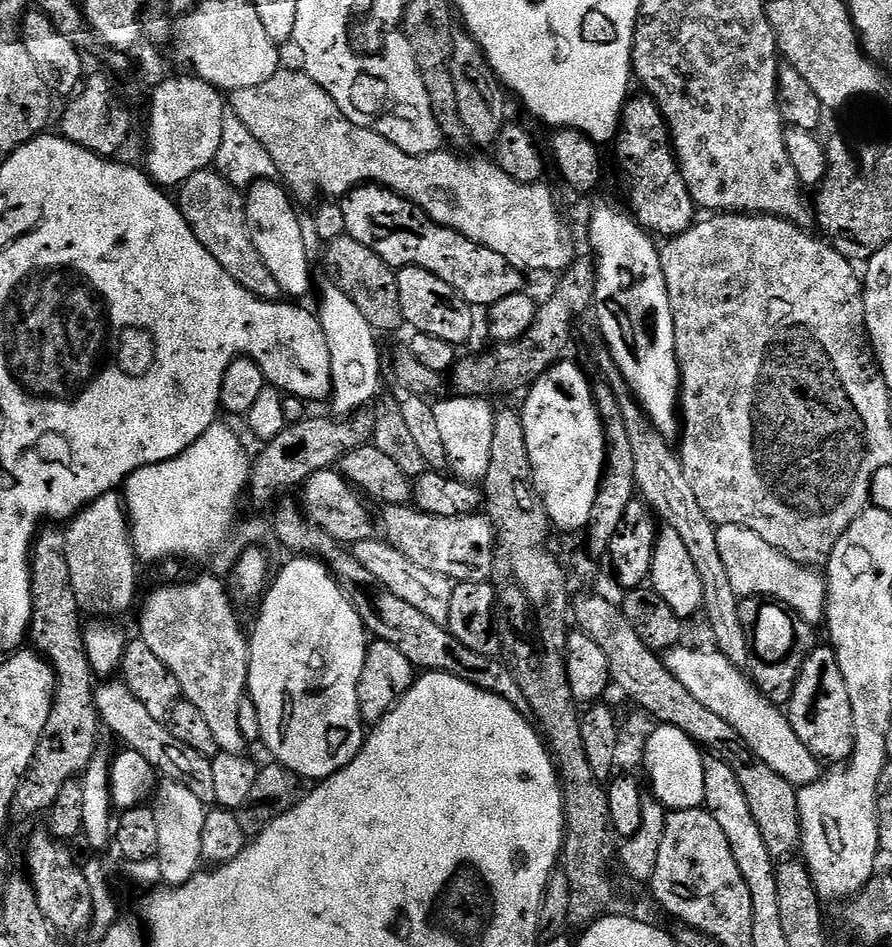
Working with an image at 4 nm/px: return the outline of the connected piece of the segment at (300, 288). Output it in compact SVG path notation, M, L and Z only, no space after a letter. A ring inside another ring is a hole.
M275 179L258 180L251 185L252 188L246 192L246 204L248 200L248 220L252 223L252 244L256 247L259 259L262 261L267 275L273 276L280 283L280 288L285 292L285 297L300 298L312 288L312 272L308 269L308 244L304 241L304 228L300 225L300 216L296 213L296 208L292 205L292 200L288 197L288 192L283 188L283 183L276 184Z

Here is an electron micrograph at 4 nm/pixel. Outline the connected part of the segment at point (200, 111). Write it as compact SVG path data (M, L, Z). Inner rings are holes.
M192 74L182 77L181 80L165 78L151 92L152 117L148 120L146 172L159 187L176 190L194 174L215 165L216 155L222 146L226 100L221 89Z

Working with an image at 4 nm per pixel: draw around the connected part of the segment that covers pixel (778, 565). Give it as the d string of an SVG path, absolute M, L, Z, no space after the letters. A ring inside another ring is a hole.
M721 524L716 529L716 536L717 536L717 546L718 550L721 552L722 562L725 563L726 573L729 575L730 578L730 585L732 585L733 590L736 591L736 594L740 598L745 598L745 596L766 596L762 598L771 598L773 601L779 602L781 605L787 606L799 619L804 619L808 624L816 624L825 619L826 616L826 584L825 581L822 579L821 573L820 576L818 573L819 571L813 570L811 567L808 566L801 566L797 561L793 560L791 556L785 554L781 549L773 546L763 535L762 537L759 536L756 532L751 532L751 527L742 525L742 524Z

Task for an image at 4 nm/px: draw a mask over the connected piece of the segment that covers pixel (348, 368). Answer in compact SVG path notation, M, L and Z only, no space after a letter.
M325 283L320 296L318 315L320 325L328 338L332 359L332 391L330 401L337 417L348 418L369 407L380 392L380 348L376 345L377 333L363 310L335 284Z

